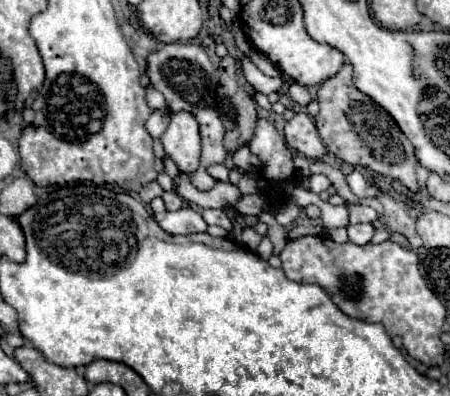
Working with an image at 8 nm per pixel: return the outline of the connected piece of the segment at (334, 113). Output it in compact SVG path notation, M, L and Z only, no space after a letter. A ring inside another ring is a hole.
M345 62L335 76L331 76L319 86L317 96L321 112L315 118L319 138L323 140L327 150L333 152L343 162L353 166L365 166L383 176L401 180L409 190L415 192L419 188L415 178L417 158L411 142L395 124L391 114L377 102L373 102L367 94L357 90L351 78L353 78L353 68L349 62Z

